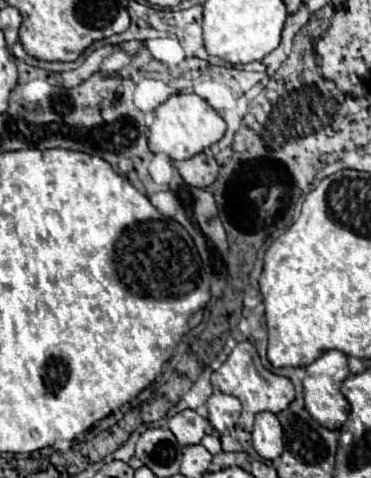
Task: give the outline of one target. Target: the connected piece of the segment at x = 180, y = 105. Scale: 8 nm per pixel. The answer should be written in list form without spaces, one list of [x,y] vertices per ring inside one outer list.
[[[176,94],[160,104],[154,112],[154,124],[150,126],[148,146],[152,152],[164,152],[172,160],[188,160],[212,144],[222,140],[226,132],[224,118],[200,96],[196,94]]]

